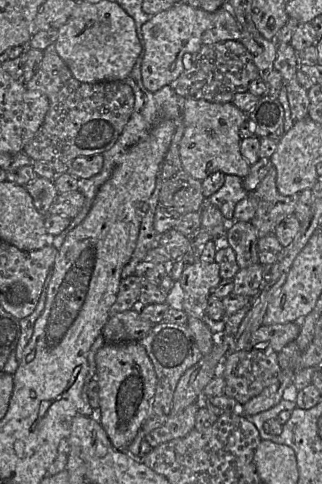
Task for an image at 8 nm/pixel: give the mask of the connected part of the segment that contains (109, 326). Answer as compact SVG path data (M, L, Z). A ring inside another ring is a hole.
M137 310L112 314L102 330L106 344L139 342L154 324L143 319Z

